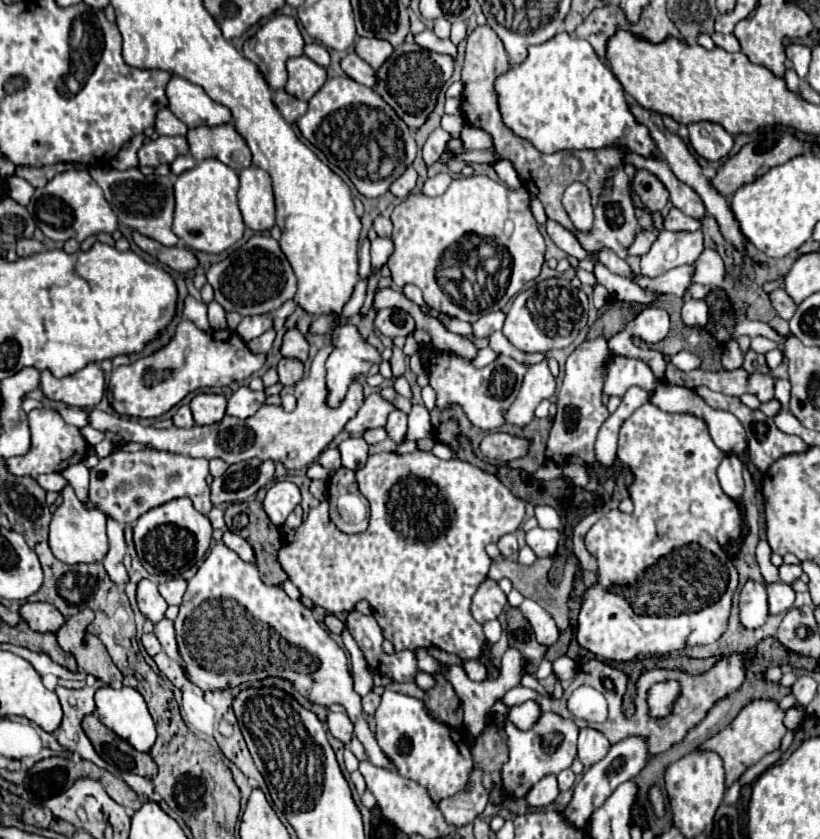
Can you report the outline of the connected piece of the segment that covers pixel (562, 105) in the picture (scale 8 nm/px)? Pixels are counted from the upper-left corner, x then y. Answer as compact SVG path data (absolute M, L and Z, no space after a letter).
M560 32L544 44L530 46L528 58L500 74L494 88L502 122L544 154L622 144L634 154L658 156L648 130L628 110L622 84L586 40Z

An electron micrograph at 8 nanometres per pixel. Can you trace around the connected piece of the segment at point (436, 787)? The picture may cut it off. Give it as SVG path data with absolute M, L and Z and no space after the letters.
M384 690L380 708L376 710L374 718L376 718L376 740L380 748L396 764L398 774L422 784L434 802L450 798L452 794L456 794L466 786L472 770L470 748L464 744L460 736L454 736L452 744L454 730L448 728L446 724L432 720L424 710L424 702L392 690Z

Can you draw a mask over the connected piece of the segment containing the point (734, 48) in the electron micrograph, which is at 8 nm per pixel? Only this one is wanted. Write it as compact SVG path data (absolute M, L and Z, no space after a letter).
M712 34L712 40L716 42L716 46L724 48L726 52L738 52L740 50L740 44L738 44L738 38L734 34Z

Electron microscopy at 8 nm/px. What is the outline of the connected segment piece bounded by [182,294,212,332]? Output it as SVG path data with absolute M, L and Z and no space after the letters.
M188 294L186 300L184 300L184 310L182 310L182 314L184 314L184 318L192 320L194 324L198 324L198 328L202 328L202 330L206 330L206 332L212 330L210 324L208 324L208 318L206 318L206 304L200 302L200 300L194 300L190 294Z

